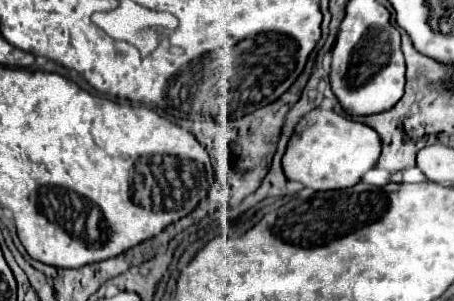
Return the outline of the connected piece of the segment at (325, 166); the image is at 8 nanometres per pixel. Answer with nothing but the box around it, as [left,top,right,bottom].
[282,108,380,190]

